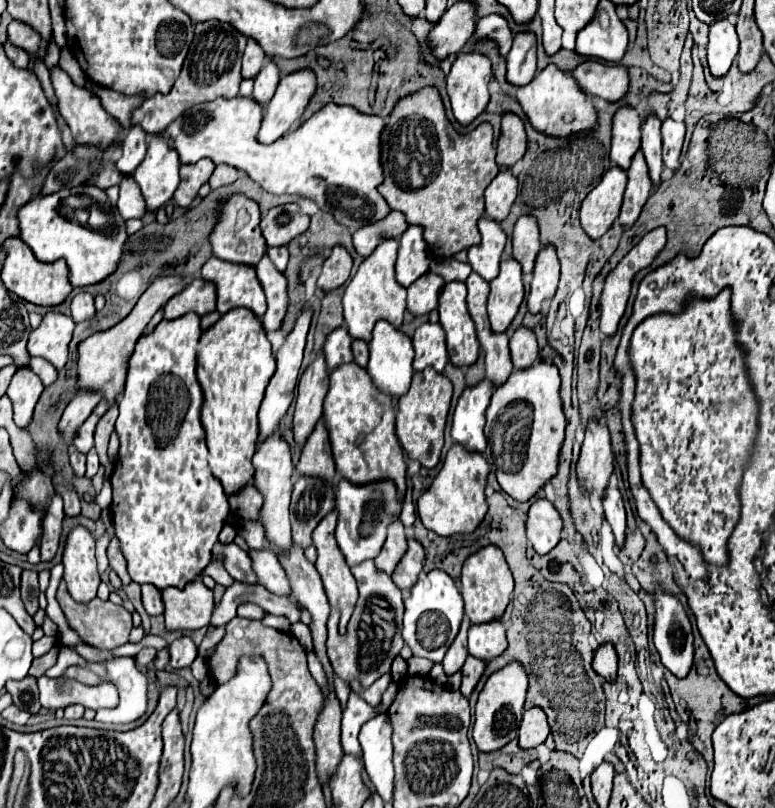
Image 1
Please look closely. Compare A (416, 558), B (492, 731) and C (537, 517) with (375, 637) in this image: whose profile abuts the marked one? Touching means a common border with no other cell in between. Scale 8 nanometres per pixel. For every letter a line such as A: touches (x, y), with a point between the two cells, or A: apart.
A: touches (396, 584)
B: apart
C: apart

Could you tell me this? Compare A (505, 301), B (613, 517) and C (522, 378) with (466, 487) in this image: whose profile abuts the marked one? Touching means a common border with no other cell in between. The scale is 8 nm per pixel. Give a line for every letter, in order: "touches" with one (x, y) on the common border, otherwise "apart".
A: apart
B: apart
C: touches (486, 460)

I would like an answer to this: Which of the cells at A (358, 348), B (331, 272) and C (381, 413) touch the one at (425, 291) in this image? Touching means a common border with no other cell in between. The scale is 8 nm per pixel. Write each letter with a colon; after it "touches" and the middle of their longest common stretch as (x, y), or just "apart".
A: apart
B: apart
C: apart

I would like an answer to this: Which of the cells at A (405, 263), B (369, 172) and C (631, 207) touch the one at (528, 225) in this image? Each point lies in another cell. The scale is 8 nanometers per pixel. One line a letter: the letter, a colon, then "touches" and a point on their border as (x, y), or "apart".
A: apart
B: apart
C: apart

